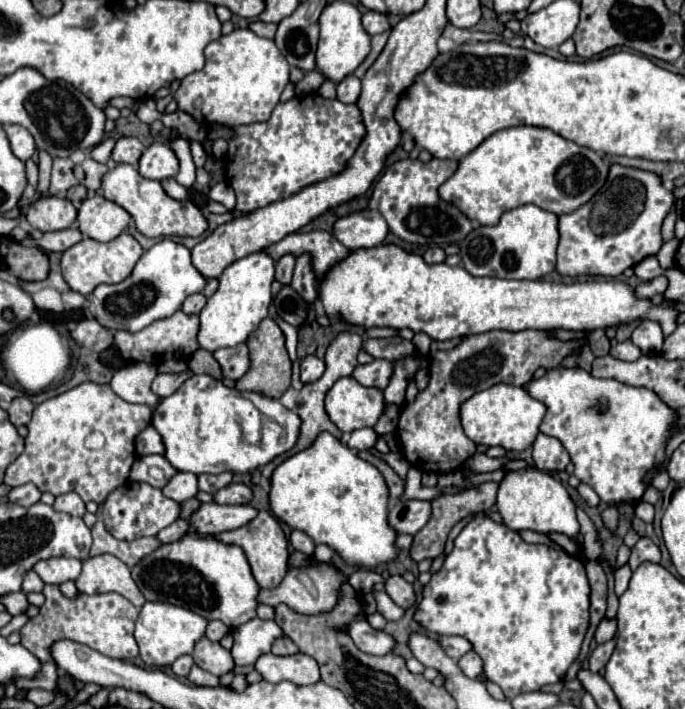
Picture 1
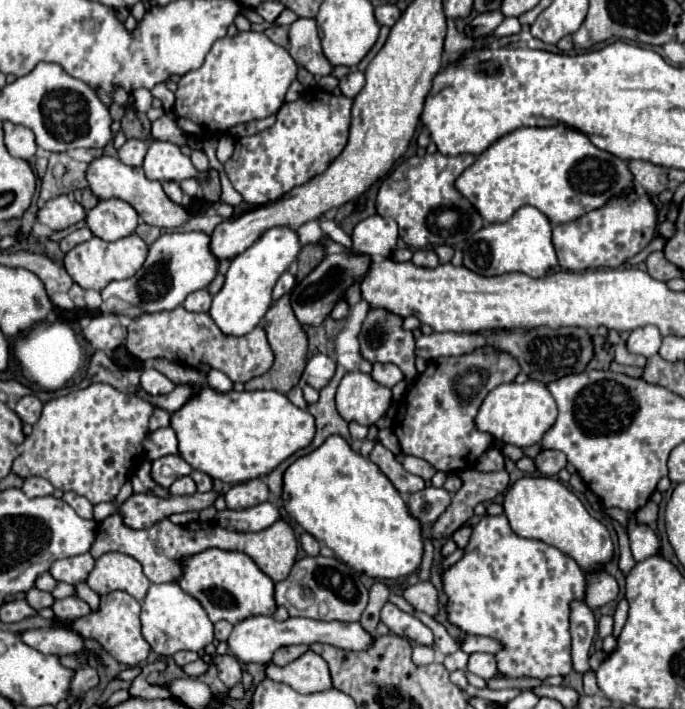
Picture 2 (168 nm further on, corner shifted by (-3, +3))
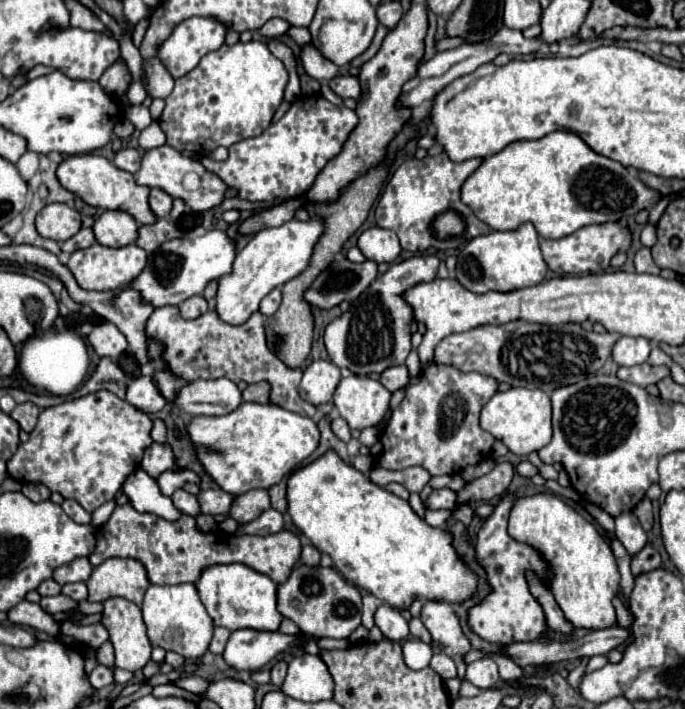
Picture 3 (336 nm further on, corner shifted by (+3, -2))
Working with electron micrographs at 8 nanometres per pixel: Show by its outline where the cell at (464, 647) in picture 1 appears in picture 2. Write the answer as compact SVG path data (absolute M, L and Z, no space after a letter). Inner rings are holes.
M466 634L466 636L464 636L462 650L468 652L468 654L474 654L474 652L490 652L490 654L496 654L496 652L502 650L502 644L500 644L498 640L486 638L486 636L472 636L472 634Z

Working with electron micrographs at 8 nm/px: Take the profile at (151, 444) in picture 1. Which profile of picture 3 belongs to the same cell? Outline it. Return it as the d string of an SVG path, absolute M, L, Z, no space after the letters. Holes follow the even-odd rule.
M152 443L142 459L142 469L150 475L150 477L158 477L160 473L164 473L164 469L172 469L174 467L174 453L172 447L168 443Z

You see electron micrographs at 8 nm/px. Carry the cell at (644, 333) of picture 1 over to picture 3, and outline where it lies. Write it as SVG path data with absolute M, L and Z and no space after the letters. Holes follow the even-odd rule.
M620 337L612 349L612 357L618 365L640 365L650 355L650 341L644 337Z

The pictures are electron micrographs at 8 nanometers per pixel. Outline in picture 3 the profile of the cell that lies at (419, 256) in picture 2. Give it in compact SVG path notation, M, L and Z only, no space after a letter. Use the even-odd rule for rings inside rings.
M416 255L402 263L394 263L386 275L378 277L340 317L334 319L324 333L324 343L330 359L338 367L346 367L356 375L382 373L388 367L404 365L412 345L410 345L410 323L412 309L400 299L400 295L416 283L432 281L438 271L438 257Z

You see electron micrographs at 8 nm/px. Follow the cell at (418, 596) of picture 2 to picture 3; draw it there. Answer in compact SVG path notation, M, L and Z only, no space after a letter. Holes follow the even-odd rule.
M424 601L420 619L426 625L426 629L430 631L432 639L436 643L442 643L444 651L456 661L458 677L460 677L460 681L464 681L466 665L462 661L462 655L466 651L470 651L472 647L460 629L460 623L458 623L458 617L456 617L452 605L444 603L444 601Z

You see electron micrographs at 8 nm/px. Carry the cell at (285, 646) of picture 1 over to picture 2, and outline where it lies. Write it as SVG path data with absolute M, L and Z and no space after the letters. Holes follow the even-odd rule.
M284 646L280 650L274 652L274 658L272 658L272 664L276 666L286 666L290 664L292 660L296 660L298 656L302 656L304 652L308 652L310 648L308 646Z

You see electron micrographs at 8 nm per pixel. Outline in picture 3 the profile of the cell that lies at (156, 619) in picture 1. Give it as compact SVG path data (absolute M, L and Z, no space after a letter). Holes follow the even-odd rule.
M192 583L150 585L144 595L142 615L144 615L146 633L148 633L152 647L162 647L166 651L174 651L186 659L198 659L208 651L214 625Z

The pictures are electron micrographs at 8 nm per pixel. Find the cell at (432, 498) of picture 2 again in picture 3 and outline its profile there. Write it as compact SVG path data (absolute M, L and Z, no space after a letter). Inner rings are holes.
M434 489L430 497L424 501L428 509L454 509L456 507L456 493L450 489Z

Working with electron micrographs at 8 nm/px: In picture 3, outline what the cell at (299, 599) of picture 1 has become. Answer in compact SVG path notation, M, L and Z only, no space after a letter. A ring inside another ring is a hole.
M298 565L292 569L286 583L278 587L278 611L292 619L304 635L312 637L332 637L332 639L348 639L350 633L360 625L362 617L362 595L358 587L346 581L332 567L310 567ZM298 599L302 603L302 611L290 607L290 601Z

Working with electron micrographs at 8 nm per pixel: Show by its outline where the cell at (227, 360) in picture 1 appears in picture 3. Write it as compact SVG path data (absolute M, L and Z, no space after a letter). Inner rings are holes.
M158 307L146 321L146 337L164 347L162 357L170 371L180 379L194 381L226 377L232 383L268 381L274 389L274 405L280 405L304 417L316 417L316 407L304 401L298 393L302 371L288 369L266 347L262 313L254 313L244 325L224 325L224 321L220 321L214 311L208 311L202 317L188 321L180 317L178 307Z

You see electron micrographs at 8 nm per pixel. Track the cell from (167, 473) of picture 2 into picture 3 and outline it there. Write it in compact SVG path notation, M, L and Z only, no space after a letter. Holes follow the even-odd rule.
M168 469L156 479L156 483L158 483L158 487L164 495L172 495L184 483L198 483L198 481L200 481L198 475L190 469L180 469L180 471L178 469Z

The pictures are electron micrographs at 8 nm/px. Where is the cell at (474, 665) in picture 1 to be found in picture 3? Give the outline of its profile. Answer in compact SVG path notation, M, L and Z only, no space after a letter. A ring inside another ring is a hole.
M482 657L466 667L466 679L480 689L488 689L500 681L498 665L490 657Z

